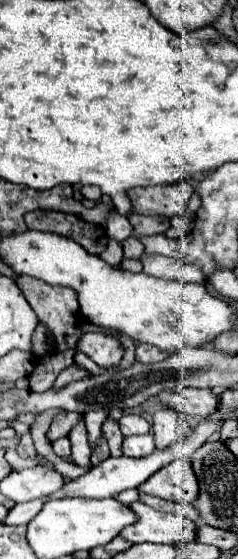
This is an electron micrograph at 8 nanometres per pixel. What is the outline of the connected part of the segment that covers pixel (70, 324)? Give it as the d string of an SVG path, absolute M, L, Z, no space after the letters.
M20 276L18 278L18 286L24 292L26 300L30 302L30 306L34 308L34 312L38 314L38 318L52 330L52 340L54 340L54 350L68 350L74 348L74 344L80 340L80 336L84 332L94 330L94 324L88 324L86 320L80 320L80 312L78 312L78 296L76 292L72 292L72 288L64 288L64 286L50 286L44 284L38 278L30 278L30 276Z

